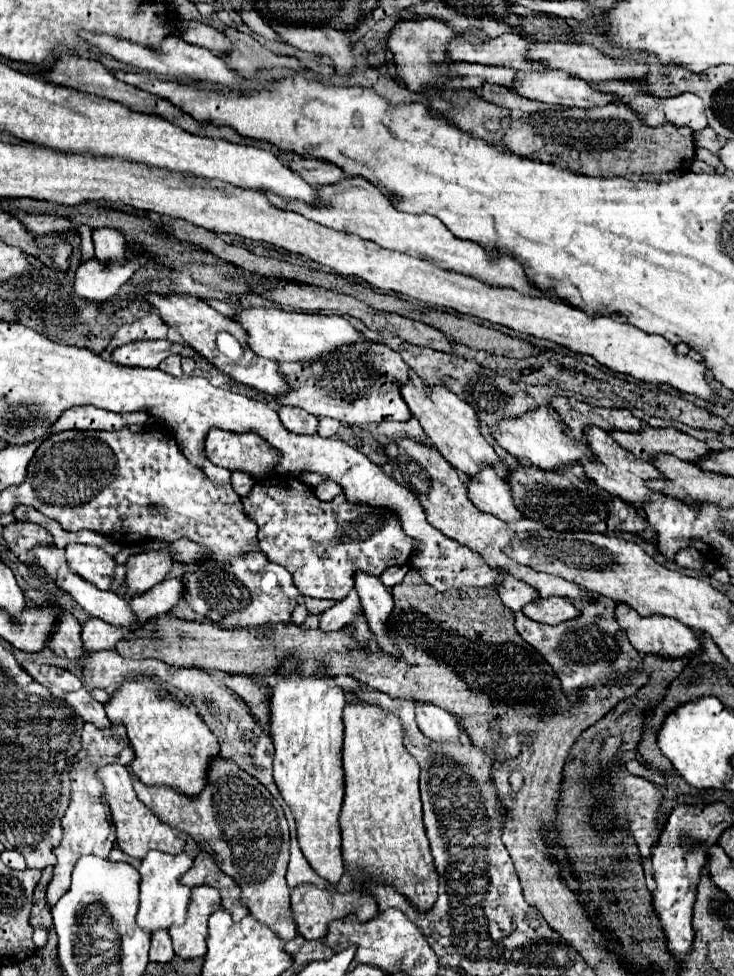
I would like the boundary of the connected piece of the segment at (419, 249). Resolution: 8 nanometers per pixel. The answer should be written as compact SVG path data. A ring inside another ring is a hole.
M344 178L342 182L338 182L338 186L318 188L318 194L322 194L322 198L326 198L326 202L330 202L330 206L306 206L306 202L286 202L286 198L278 198L278 194L266 194L266 192L262 192L262 194L268 198L270 204L274 204L278 208L302 214L304 218L310 218L322 226L342 230L348 234L356 234L364 240L372 240L372 242L380 244L382 248L398 250L398 252L428 260L440 268L474 276L480 282L486 282L492 286L514 288L514 290L528 294L528 296L550 296L550 294L538 290L534 284L530 284L522 266L514 258L500 256L500 258L492 260L484 252L482 246L478 246L476 242L470 242L470 240L456 238L442 222L438 222L438 218L428 216L428 214L414 216L414 214L398 212L392 206L392 200L388 196L384 196L378 190L378 186L374 186L372 182L366 182L364 178Z

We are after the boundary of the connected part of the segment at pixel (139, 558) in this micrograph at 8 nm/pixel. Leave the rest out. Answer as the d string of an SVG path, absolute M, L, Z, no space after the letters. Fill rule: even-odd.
M160 550L160 552L144 552L130 556L126 562L126 594L132 598L134 594L142 594L150 590L150 586L162 582L166 574L172 568L170 554Z

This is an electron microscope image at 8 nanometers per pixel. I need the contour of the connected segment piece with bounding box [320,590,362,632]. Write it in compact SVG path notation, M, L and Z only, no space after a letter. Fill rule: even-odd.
M352 590L344 600L336 602L336 606L332 606L330 610L326 610L320 616L320 630L322 632L332 632L332 630L344 628L346 624L350 624L358 616L360 608L362 606L360 606L358 594L356 594L356 590Z

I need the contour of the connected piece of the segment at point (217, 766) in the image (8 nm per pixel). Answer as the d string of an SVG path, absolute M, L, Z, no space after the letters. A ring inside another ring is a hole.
M214 758L208 772L208 784L196 798L186 798L162 786L144 786L138 778L134 778L134 788L140 802L148 806L160 822L186 832L202 850L214 856L218 868L232 876L242 888L240 900L258 922L270 926L284 942L298 936L290 910L290 888L286 884L290 858L288 822L282 806L258 780L234 762Z

